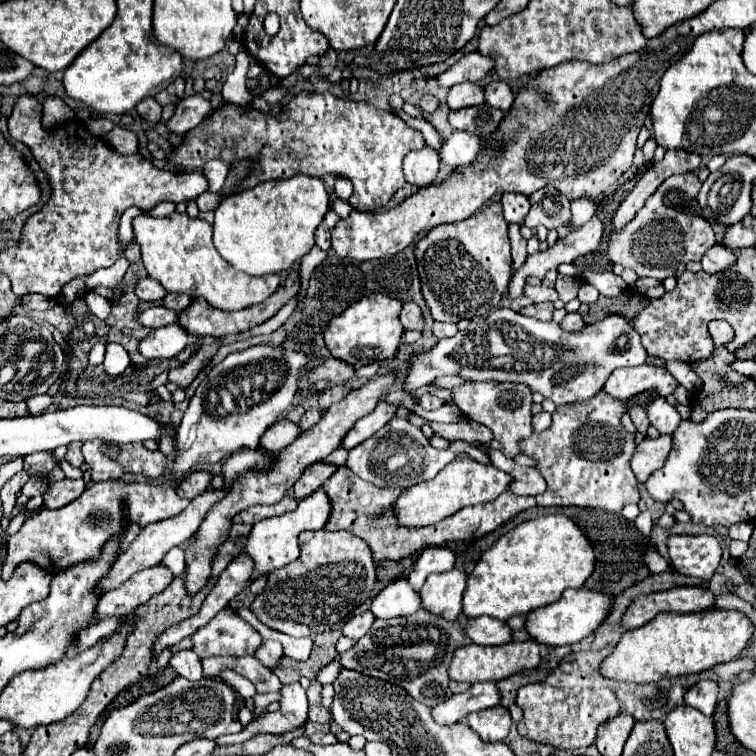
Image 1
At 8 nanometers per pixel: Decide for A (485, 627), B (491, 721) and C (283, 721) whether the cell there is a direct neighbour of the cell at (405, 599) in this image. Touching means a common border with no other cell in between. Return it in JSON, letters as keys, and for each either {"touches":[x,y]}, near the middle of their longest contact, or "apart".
{"A":"apart","B":"apart","C":"apart"}

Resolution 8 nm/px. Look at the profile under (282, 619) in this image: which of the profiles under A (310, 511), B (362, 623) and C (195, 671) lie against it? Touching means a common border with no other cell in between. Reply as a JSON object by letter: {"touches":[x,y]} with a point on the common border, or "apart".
{"A":{"touches":[299,543]},"B":{"touches":[347,618]},"C":"apart"}

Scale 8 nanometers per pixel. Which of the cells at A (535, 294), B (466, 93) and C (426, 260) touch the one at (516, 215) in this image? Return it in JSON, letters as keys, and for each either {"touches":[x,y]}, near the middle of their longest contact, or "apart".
{"A":"apart","B":"apart","C":{"touches":[502,213]}}

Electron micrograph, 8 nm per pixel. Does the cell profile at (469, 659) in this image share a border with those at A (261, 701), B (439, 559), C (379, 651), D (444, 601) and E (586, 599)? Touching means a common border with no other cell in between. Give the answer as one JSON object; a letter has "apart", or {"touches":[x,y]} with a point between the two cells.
{"A":"apart","B":"apart","C":{"touches":[452,657]},"D":"apart","E":{"touches":[539,643]}}

